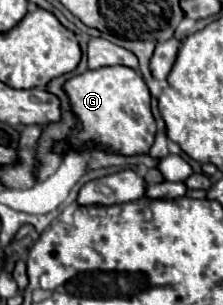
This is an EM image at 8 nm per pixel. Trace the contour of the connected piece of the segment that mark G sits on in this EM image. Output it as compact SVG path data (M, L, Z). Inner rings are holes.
M107 66L107 68L87 70L83 74L69 78L63 84L63 92L69 98L71 112L79 120L79 128L75 128L65 140L53 144L55 154L65 156L71 150L81 150L85 146L91 146L111 154L139 156L147 154L149 148L153 146L157 126L149 104L151 94L139 72L127 66Z

